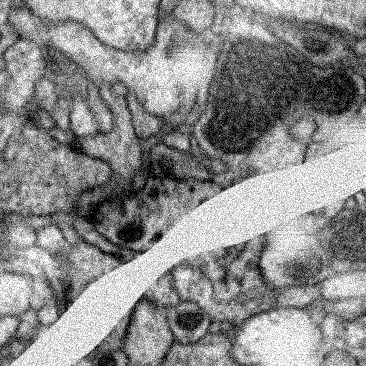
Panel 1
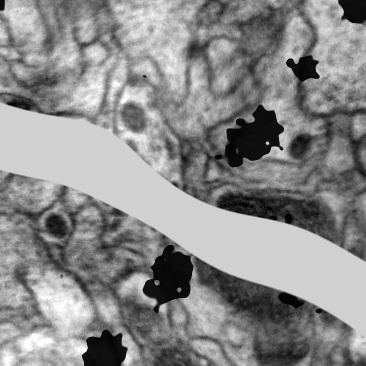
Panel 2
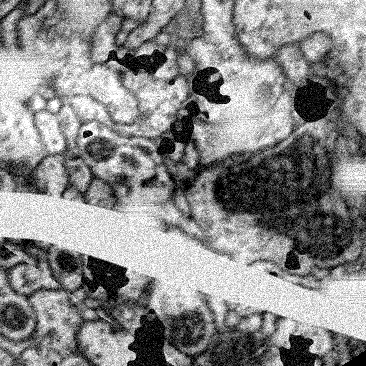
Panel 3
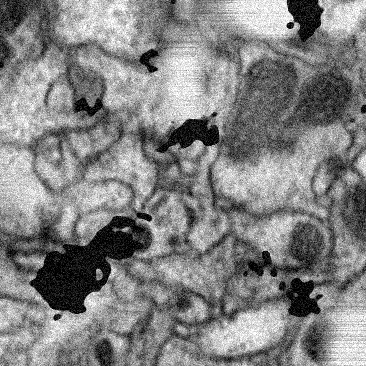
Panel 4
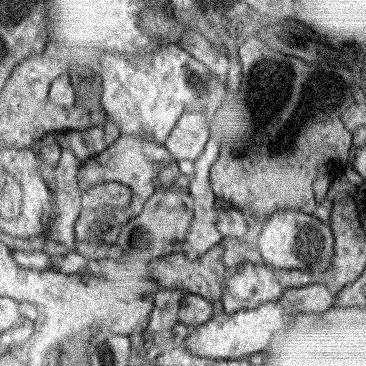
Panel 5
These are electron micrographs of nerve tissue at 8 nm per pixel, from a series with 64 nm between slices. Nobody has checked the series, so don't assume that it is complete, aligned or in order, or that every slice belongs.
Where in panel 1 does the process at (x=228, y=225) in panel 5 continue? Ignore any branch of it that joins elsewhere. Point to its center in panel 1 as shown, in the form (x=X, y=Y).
(x=290, y=261)

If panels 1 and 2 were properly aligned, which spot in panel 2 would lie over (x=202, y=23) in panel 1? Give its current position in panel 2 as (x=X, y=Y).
(x=326, y=170)

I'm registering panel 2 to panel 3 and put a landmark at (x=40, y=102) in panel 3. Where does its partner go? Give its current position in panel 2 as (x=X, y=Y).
(x=99, y=50)

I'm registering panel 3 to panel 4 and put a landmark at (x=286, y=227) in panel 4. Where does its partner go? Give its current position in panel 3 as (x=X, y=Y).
(x=190, y=305)

